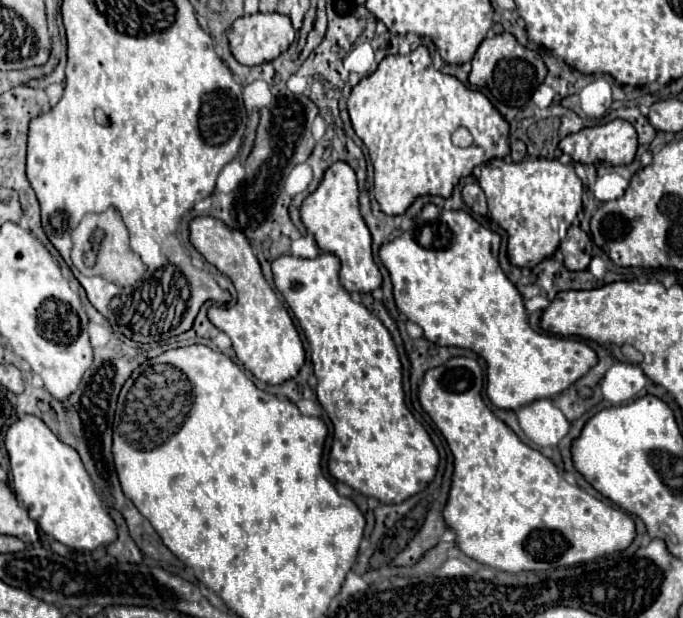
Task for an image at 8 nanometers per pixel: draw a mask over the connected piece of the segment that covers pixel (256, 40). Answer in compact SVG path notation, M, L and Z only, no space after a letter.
M251 14L251 16L241 16L233 22L231 30L227 32L227 38L229 38L229 46L231 46L231 52L235 56L237 62L241 64L247 64L247 66L257 66L257 64L263 64L263 62L271 62L275 60L281 52L285 52L291 42L295 40L295 30L291 26L291 20L289 16L283 16L283 14Z

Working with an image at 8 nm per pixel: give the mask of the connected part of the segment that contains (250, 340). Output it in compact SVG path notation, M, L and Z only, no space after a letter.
M199 216L189 222L189 240L203 254L203 258L213 264L219 272L227 274L237 290L235 306L211 306L207 316L209 320L223 330L231 342L237 358L243 366L261 382L281 384L289 378L295 378L299 368L305 362L303 344L297 328L293 326L291 316L277 300L273 288L269 292L269 284L261 274L261 266L243 236L243 232L229 228L225 222L213 216Z

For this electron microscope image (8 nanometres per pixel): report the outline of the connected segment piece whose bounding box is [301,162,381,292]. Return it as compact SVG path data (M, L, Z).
M335 162L329 166L315 188L301 204L301 222L307 232L315 236L321 250L333 252L341 260L341 284L349 292L371 292L381 286L381 272L373 262L371 254L371 234L365 226L359 202L357 202L357 180L351 166L345 162Z

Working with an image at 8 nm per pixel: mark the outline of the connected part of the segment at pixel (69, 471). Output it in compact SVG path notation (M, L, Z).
M27 414L15 420L5 434L4 447L9 452L15 496L45 534L73 550L93 550L117 538L115 522L103 508L77 450L61 442L41 418Z

